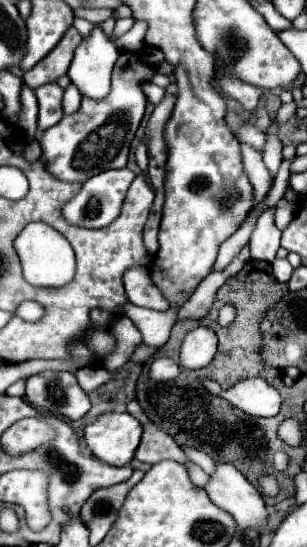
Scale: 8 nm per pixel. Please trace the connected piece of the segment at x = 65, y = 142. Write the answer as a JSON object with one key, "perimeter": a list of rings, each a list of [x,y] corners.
{"perimeter":[[[121,52],[113,76],[111,76],[111,92],[101,100],[93,100],[83,96],[77,112],[63,116],[59,124],[51,126],[43,132],[41,138],[41,160],[47,164],[47,170],[59,180],[69,182],[85,182],[87,178],[109,170],[109,168],[125,168],[129,144],[139,128],[139,122],[145,114],[147,96],[143,92],[143,84],[151,82],[155,74],[173,74],[173,66],[167,60],[149,64],[139,54]]]}

